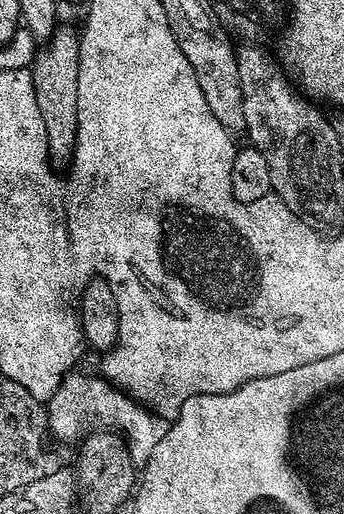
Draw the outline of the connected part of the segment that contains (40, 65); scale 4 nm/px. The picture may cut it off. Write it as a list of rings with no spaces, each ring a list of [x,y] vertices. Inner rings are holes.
[[[56,26],[51,38],[46,40],[47,47],[38,52],[29,70],[35,86],[37,109],[41,113],[41,121],[45,125],[47,138],[47,154],[52,164],[70,164],[71,156],[75,154],[77,141],[77,85],[79,84],[79,53],[81,50],[81,35],[71,27]]]

